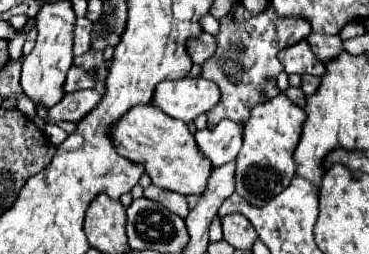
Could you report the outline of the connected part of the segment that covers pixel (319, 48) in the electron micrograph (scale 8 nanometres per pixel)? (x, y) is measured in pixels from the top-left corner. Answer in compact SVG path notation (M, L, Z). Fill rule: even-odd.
M311 32L307 38L307 44L311 46L311 50L315 52L315 56L323 62L339 56L343 52L343 46L341 46L341 38L335 36L335 38L323 38L323 34L315 34Z

